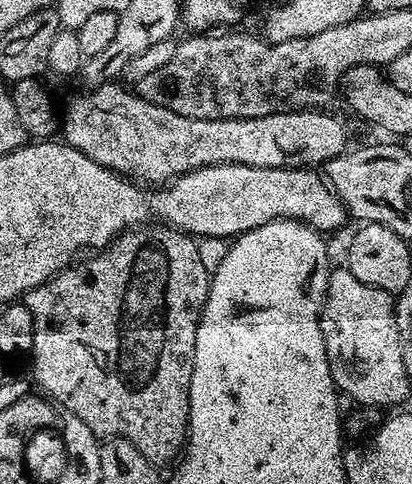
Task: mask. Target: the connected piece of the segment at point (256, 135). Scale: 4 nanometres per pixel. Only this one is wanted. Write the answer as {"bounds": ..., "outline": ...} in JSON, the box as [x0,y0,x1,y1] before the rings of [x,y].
{"bounds":[61,83,348,187],"outline":[[[119,83],[110,85],[97,85],[88,88],[87,93],[83,93],[80,97],[75,97],[71,101],[71,106],[68,107],[67,113],[61,117],[61,133],[64,133],[66,144],[72,145],[77,151],[81,151],[85,155],[89,155],[89,159],[93,159],[97,163],[101,163],[101,167],[111,169],[115,173],[128,178],[136,183],[146,183],[151,187],[158,187],[164,183],[170,183],[176,177],[191,173],[194,169],[201,167],[209,167],[210,165],[248,165],[249,167],[269,167],[270,169],[278,169],[286,166],[287,161],[294,153],[303,152],[305,156],[312,157],[313,160],[322,162],[328,157],[338,157],[340,153],[348,148],[347,145],[347,129],[335,117],[330,117],[327,111],[319,109],[297,109],[293,113],[274,113],[268,117],[238,117],[237,119],[229,119],[228,121],[210,121],[209,119],[189,119],[185,115],[177,115],[173,111],[169,111],[165,107],[157,107],[153,103],[149,103],[145,99],[141,99],[139,94],[132,91],[130,88],[124,87]]]}

